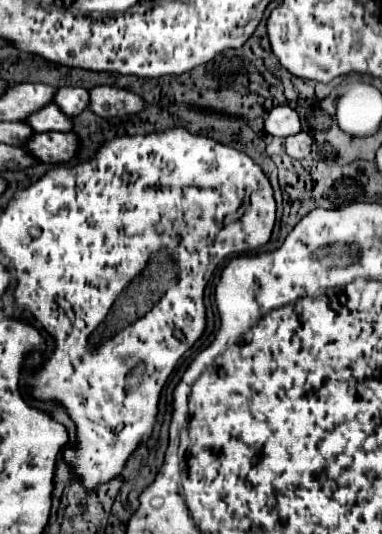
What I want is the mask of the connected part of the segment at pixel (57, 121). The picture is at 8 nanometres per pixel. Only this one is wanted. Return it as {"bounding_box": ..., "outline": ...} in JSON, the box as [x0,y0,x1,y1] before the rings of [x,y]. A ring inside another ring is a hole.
{"bounding_box":[25,104,73,132],"outline":[[[55,104],[41,108],[39,112],[31,114],[25,122],[29,126],[37,126],[35,132],[71,132],[73,130],[73,120],[67,118],[63,110],[59,110],[59,106]]]}

